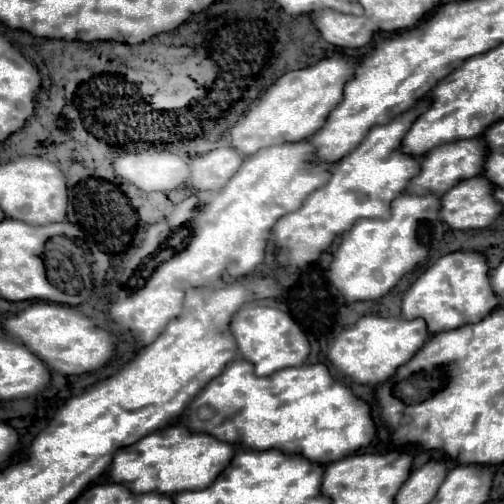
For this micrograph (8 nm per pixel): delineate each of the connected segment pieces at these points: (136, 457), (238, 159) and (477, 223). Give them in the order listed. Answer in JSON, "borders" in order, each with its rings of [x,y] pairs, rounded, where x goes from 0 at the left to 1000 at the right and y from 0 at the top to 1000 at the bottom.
{"borders":[[[[345,841],[294,861],[266,885],[234,893],[218,929],[218,948],[226,960],[250,964],[266,980],[349,980],[365,972],[401,972],[417,964],[417,956],[425,956],[425,948],[448,929],[460,901],[464,889],[456,881],[437,877],[417,861],[389,861],[369,845]]],[[[429,294],[409,310],[381,321],[381,357],[373,373],[381,377],[437,377],[460,353],[460,345],[480,325],[480,310],[464,294]]],[[[940,349],[889,377],[877,393],[873,433],[905,456],[968,452],[996,409],[976,393],[976,369],[960,349]]]]}

